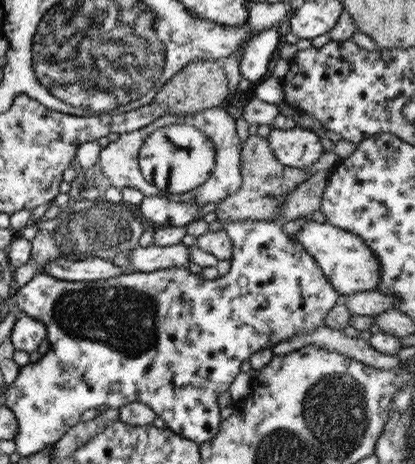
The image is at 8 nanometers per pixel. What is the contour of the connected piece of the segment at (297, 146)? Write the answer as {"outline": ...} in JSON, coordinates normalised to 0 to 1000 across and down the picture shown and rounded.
{"outline":[[[716,272],[694,280],[655,276],[641,302],[665,345],[696,362],[733,364],[778,332],[761,289]]]}

